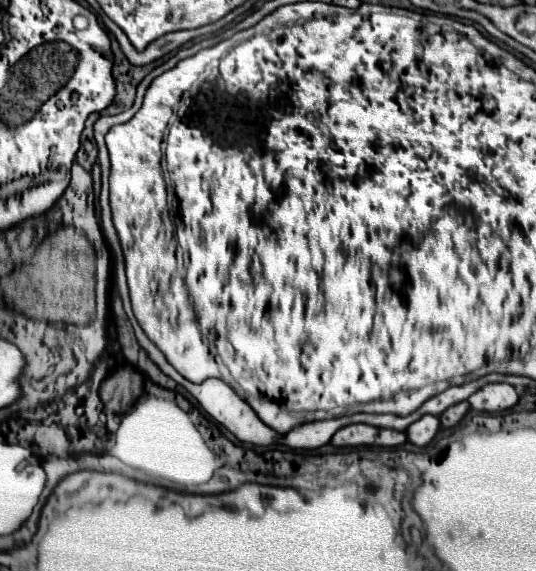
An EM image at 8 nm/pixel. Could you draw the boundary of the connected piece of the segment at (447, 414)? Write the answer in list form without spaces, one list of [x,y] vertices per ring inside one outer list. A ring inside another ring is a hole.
[[[464,401],[464,403],[456,403],[456,405],[448,407],[448,409],[440,415],[440,423],[442,423],[442,427],[454,427],[454,425],[458,425],[460,419],[468,413],[468,409],[470,409],[468,401]]]

